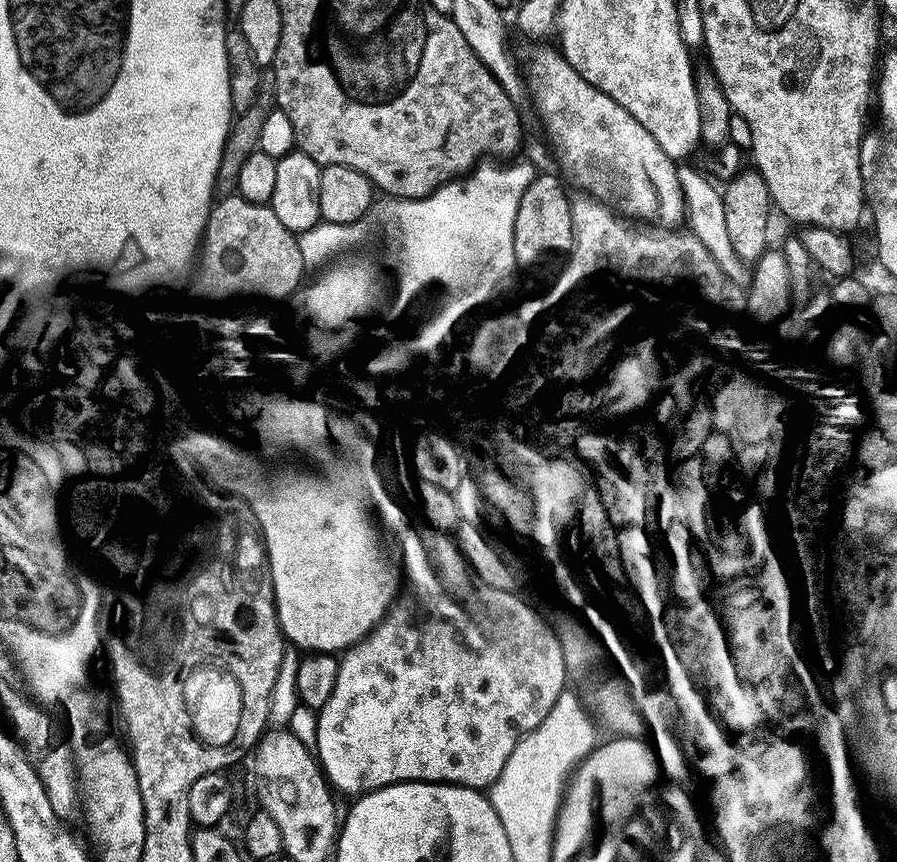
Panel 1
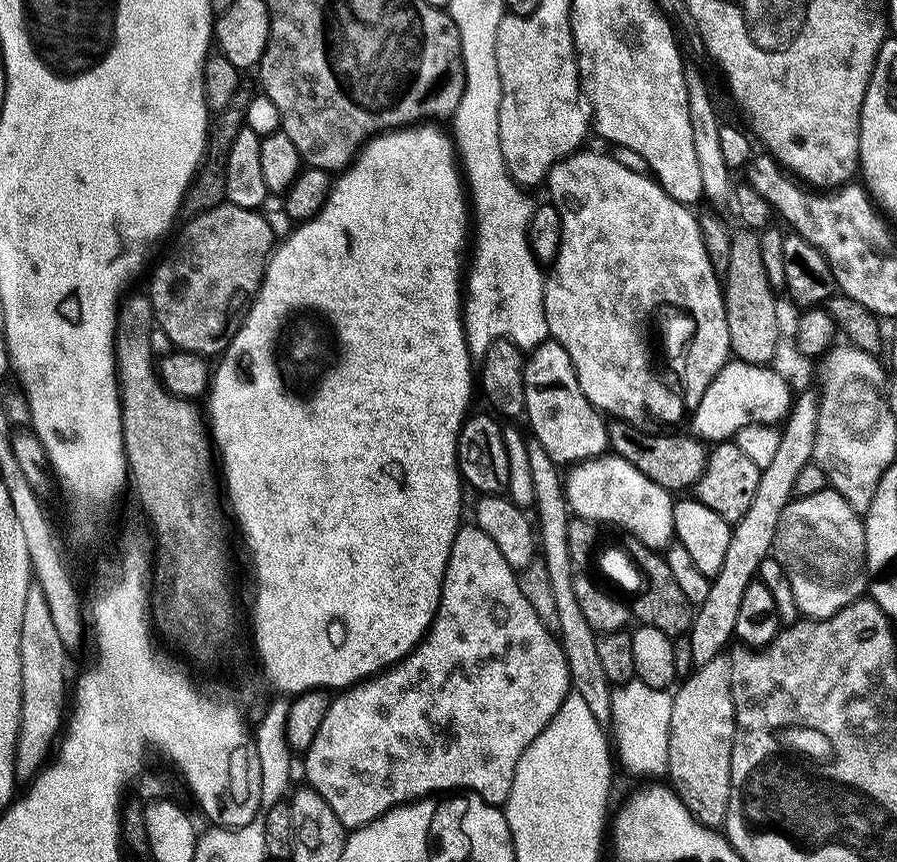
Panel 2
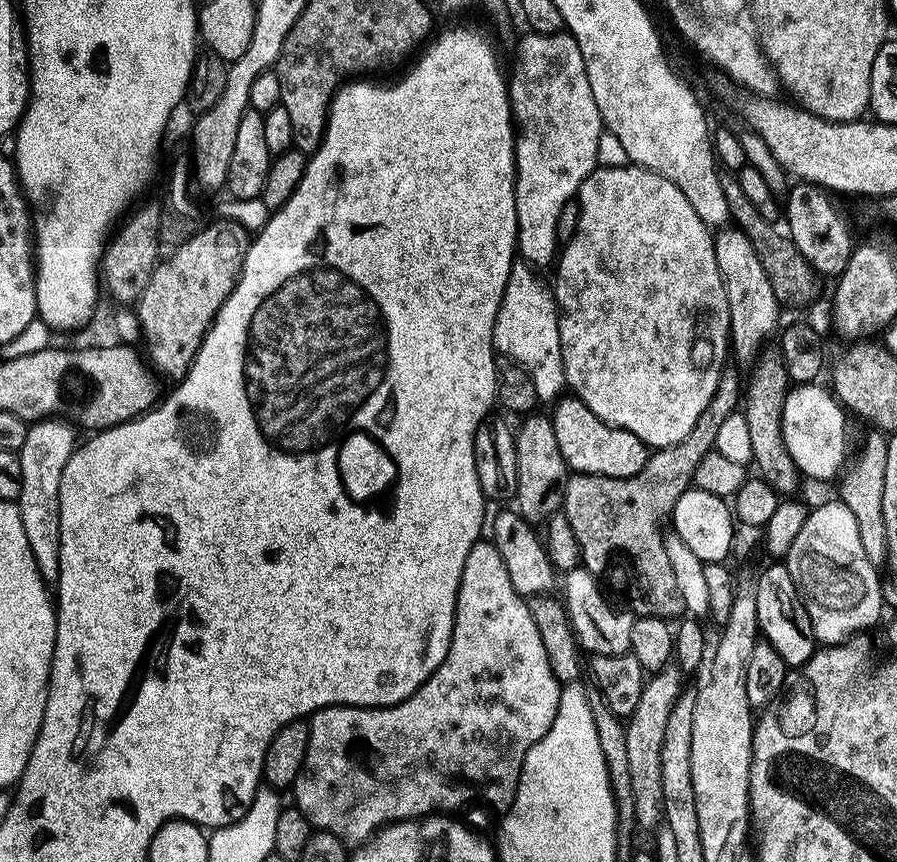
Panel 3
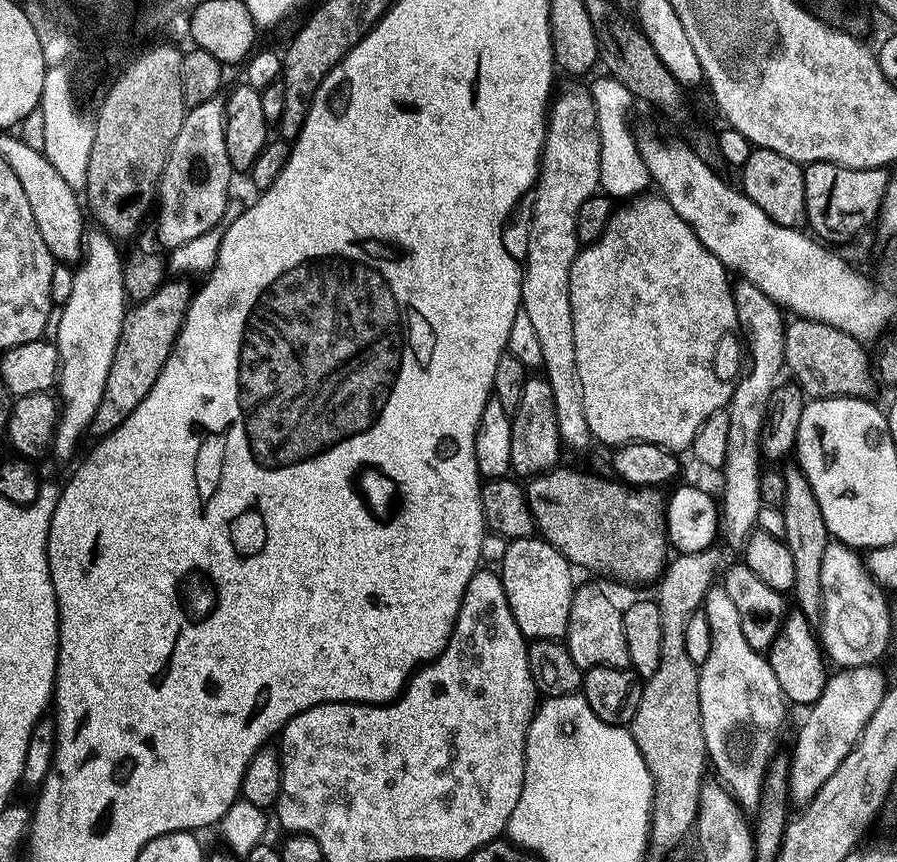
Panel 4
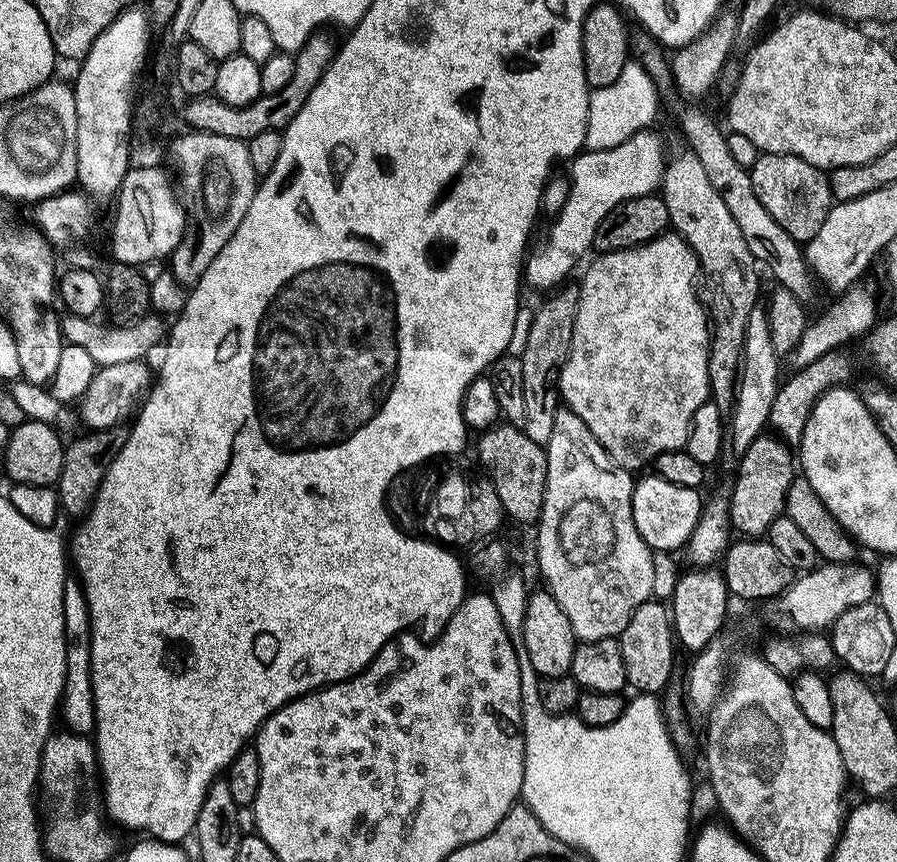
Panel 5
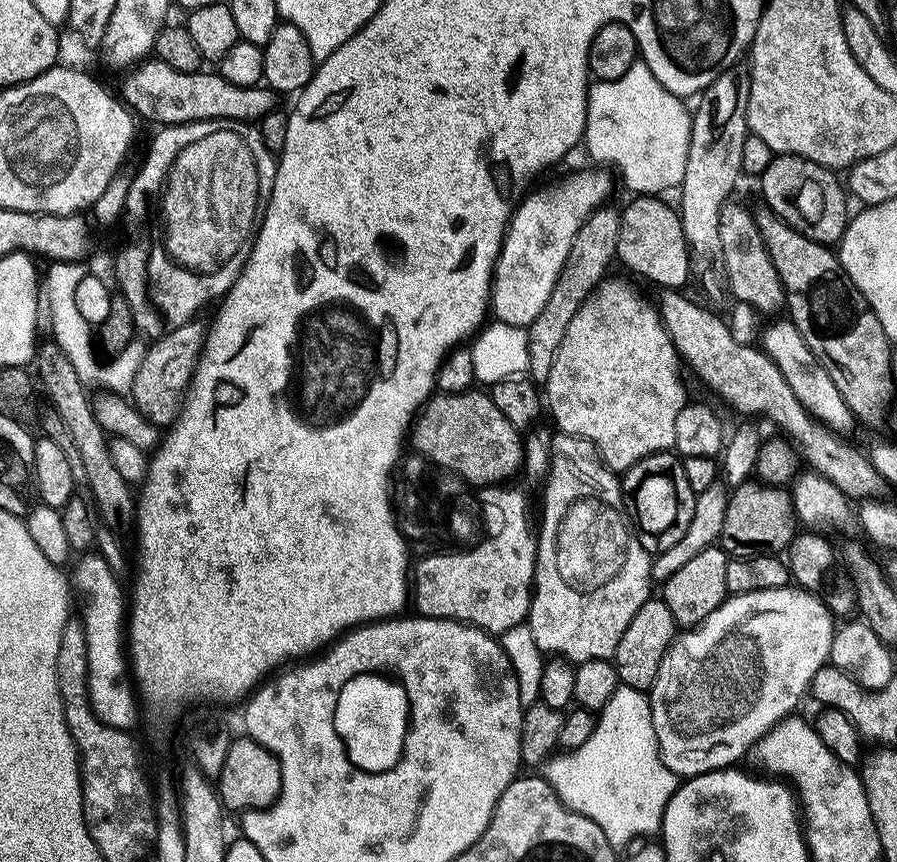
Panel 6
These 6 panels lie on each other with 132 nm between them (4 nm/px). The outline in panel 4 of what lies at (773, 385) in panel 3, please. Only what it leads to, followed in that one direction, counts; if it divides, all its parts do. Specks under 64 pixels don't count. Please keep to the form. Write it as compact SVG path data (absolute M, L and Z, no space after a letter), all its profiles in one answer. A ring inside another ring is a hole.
M792 466L784 472L784 504L782 511L786 518L785 539L788 549L794 554L794 567L796 568L796 586L794 597L796 596L795 607L813 626L823 625L824 622L824 595L822 594L822 572L823 563L826 562L826 550L830 543L826 518L822 518L822 506L818 506L818 498L814 496L814 490L806 478L806 474L800 467Z

